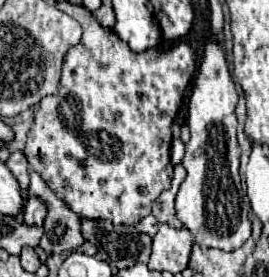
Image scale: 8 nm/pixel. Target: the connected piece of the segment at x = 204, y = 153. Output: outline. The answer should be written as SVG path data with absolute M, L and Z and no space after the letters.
M210 37L202 47L202 59L194 77L194 87L188 103L190 141L182 165L188 175L176 195L176 217L192 233L198 245L234 251L250 237L250 219L246 209L246 195L242 191L238 163L240 147L236 141L236 109L238 93L228 71L224 47Z

